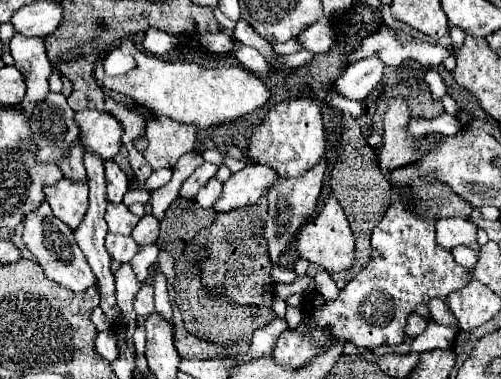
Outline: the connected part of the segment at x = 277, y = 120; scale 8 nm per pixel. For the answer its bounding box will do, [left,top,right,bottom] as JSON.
[248,98,326,178]

